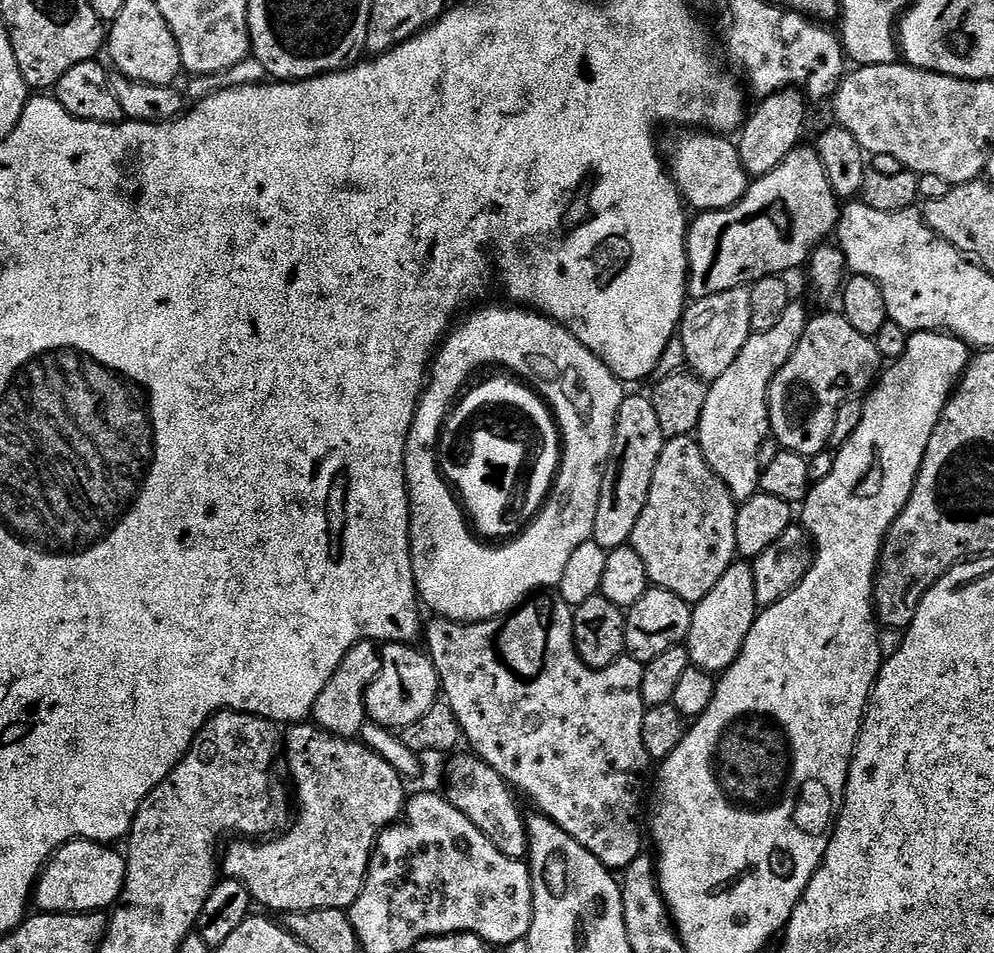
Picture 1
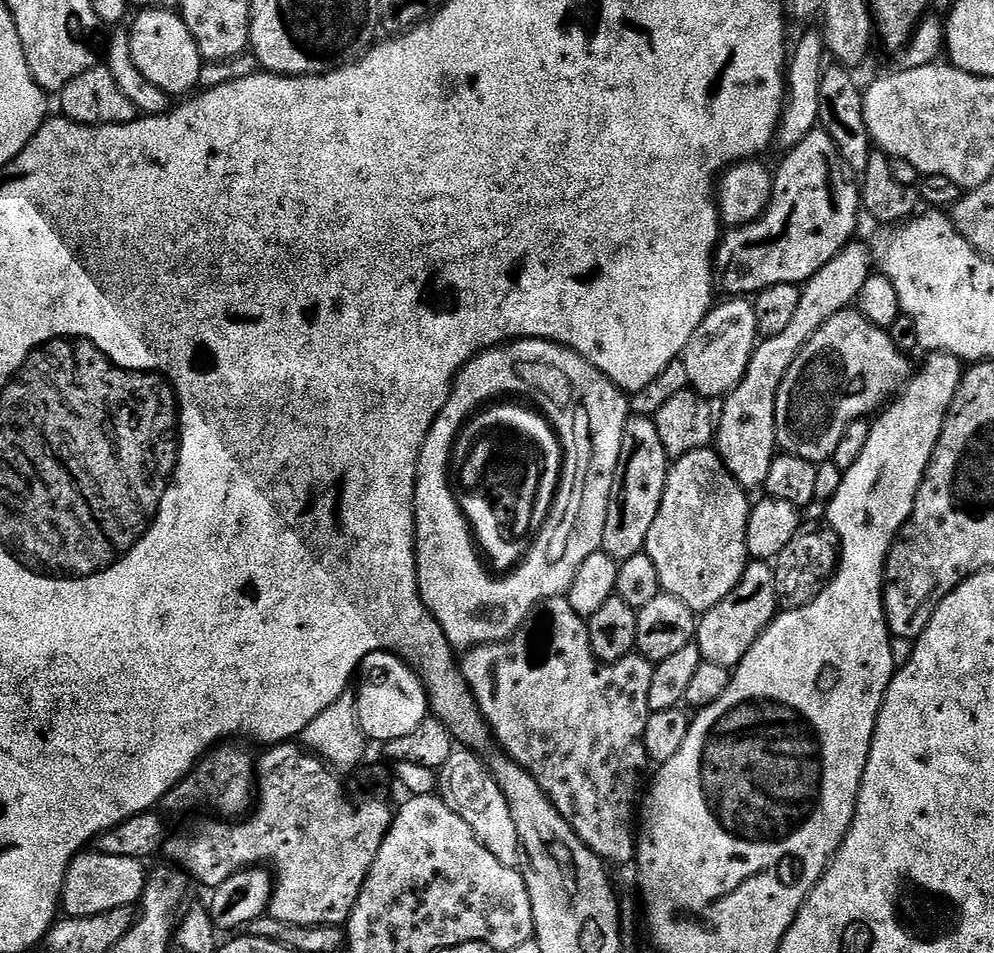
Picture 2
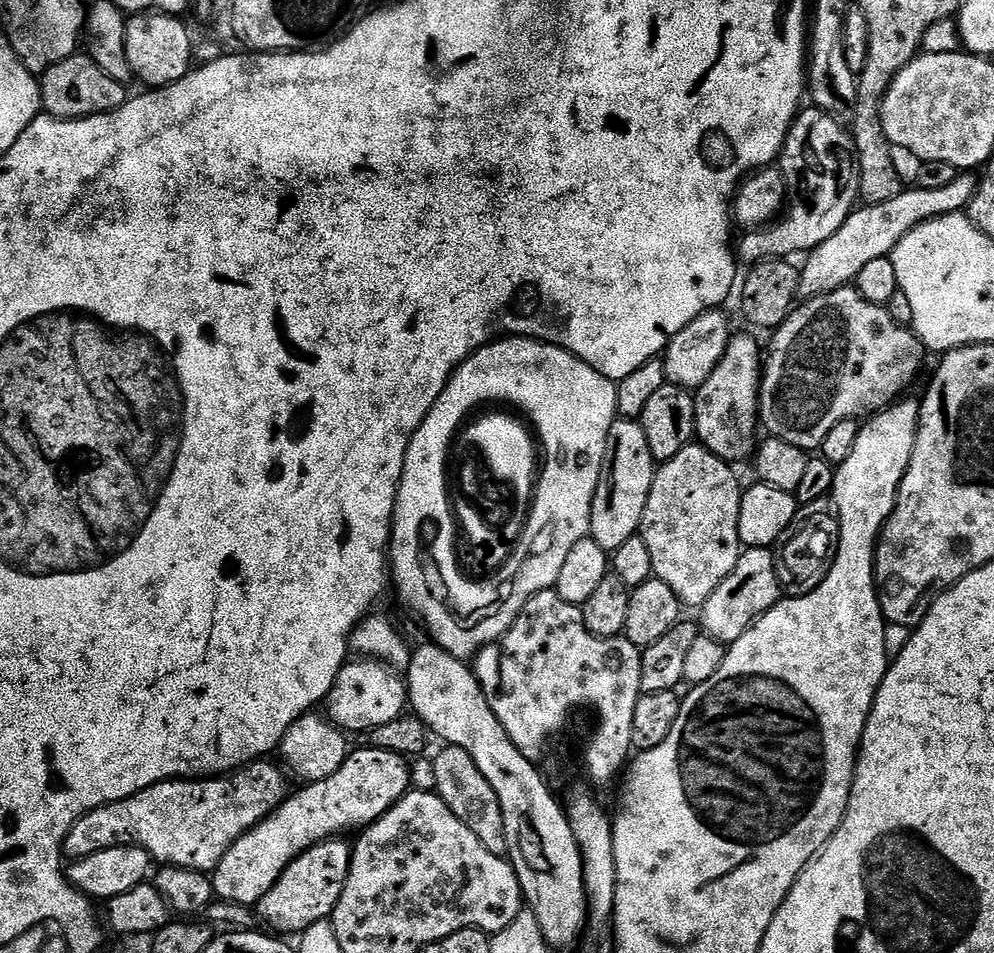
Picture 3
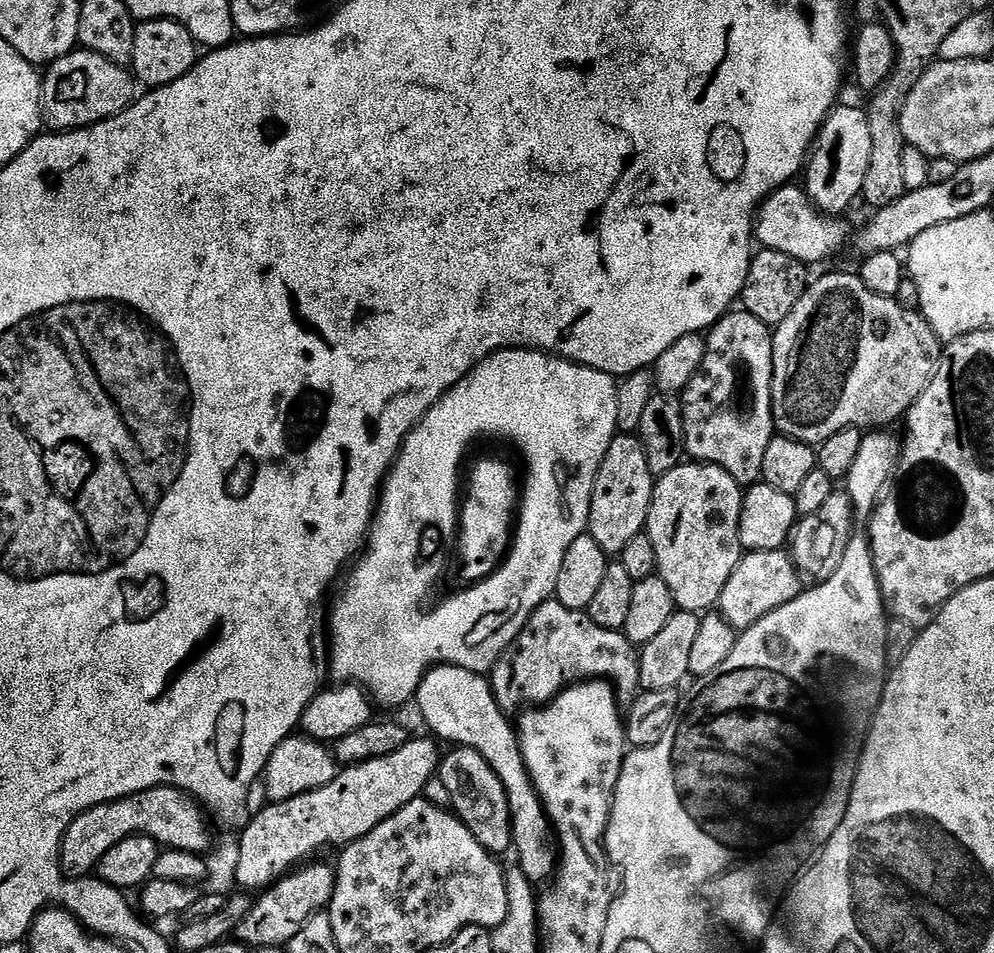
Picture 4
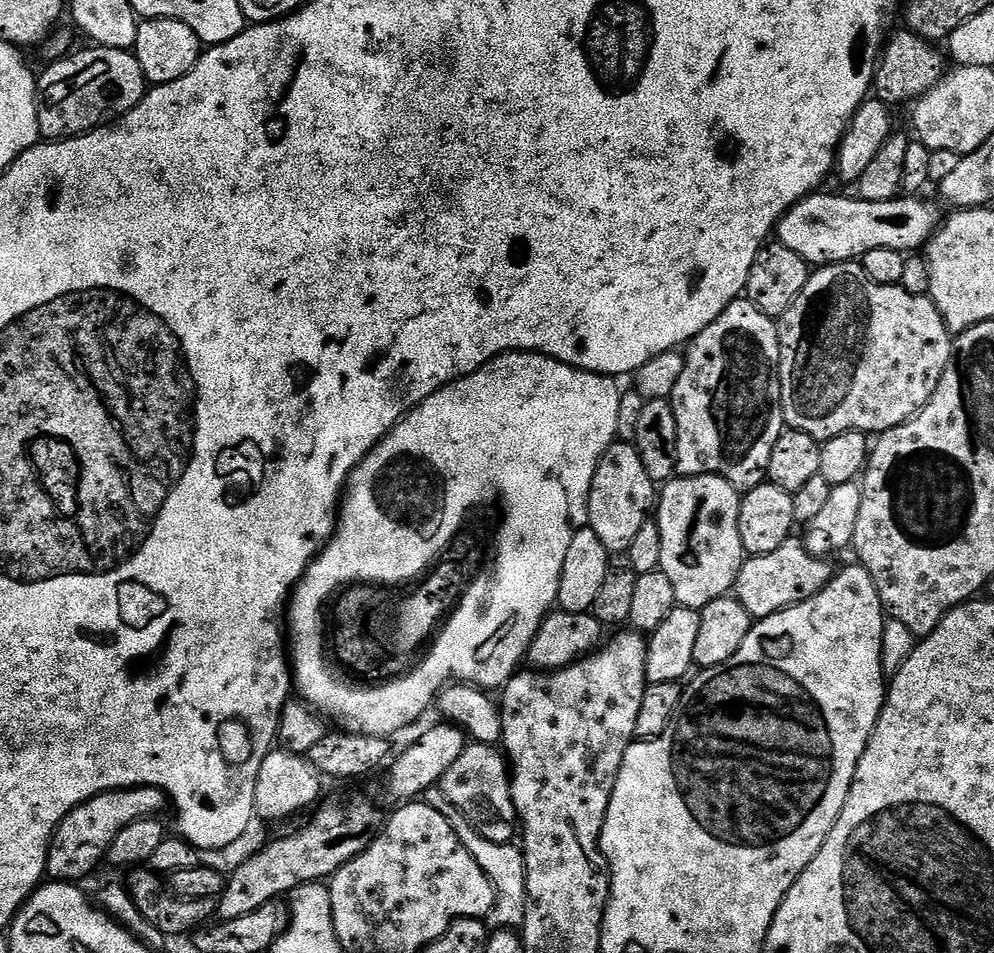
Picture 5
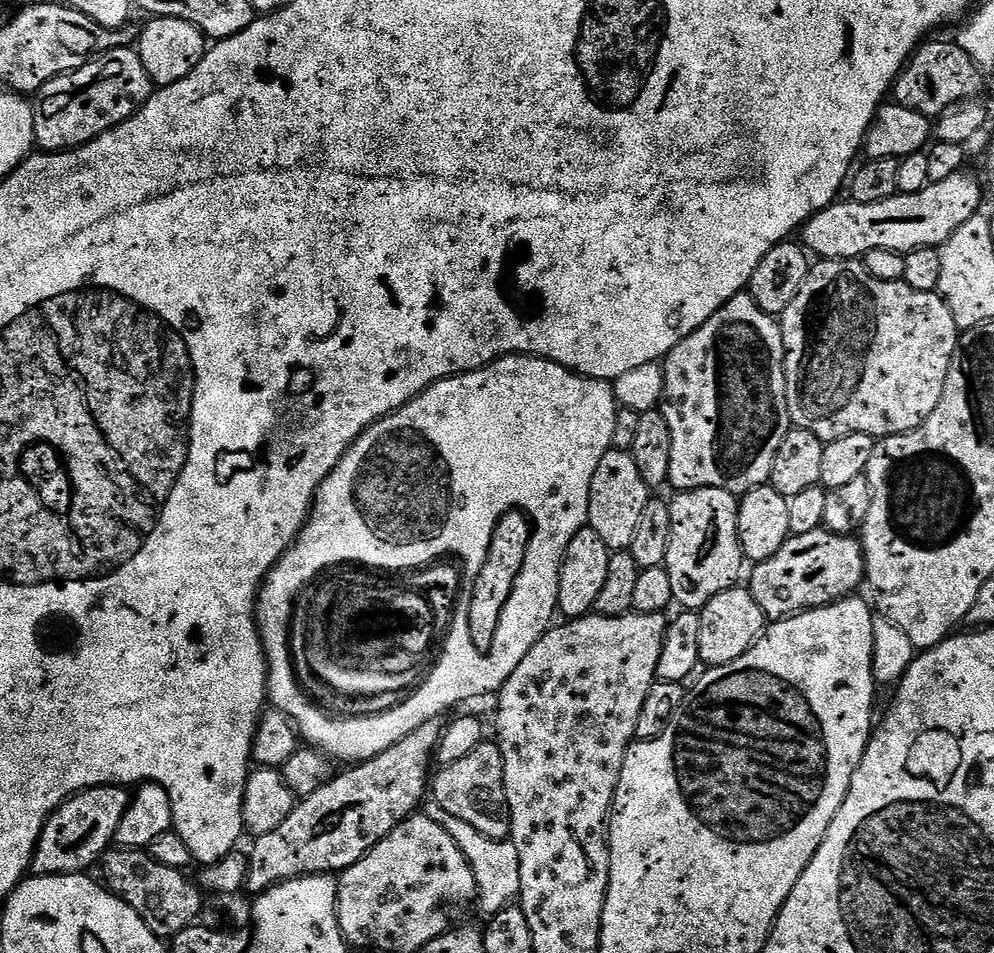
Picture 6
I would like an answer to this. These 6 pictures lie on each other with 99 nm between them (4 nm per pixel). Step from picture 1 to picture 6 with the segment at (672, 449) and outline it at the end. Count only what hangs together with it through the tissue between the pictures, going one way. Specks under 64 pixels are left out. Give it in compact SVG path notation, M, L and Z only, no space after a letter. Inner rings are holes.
M699 488L671 497L672 537L663 567L670 574L673 601L681 609L699 610L722 590L737 587L740 571L746 567L744 552L740 549L737 497L726 490Z

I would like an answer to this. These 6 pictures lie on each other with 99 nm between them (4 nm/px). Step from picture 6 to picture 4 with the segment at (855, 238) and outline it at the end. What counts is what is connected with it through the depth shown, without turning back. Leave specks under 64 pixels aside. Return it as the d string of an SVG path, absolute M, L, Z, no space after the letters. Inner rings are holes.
M799 183L784 184L760 205L754 221L754 240L761 249L778 250L790 254L790 258L801 260L806 266L813 266L843 250L848 240L848 228L840 220L843 219L821 212Z

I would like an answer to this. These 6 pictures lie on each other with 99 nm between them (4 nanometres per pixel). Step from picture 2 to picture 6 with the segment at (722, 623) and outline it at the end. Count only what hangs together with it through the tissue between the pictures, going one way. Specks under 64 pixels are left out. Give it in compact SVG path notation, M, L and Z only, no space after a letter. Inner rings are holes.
M822 527L810 534L789 536L788 540L774 554L774 558L766 558L761 564L751 569L752 584L750 591L758 606L762 606L765 617L769 621L787 620L790 616L797 616L800 612L808 612L811 608L824 608L845 596L851 596L857 591L859 584L865 583L864 550L855 535L843 532L829 532Z

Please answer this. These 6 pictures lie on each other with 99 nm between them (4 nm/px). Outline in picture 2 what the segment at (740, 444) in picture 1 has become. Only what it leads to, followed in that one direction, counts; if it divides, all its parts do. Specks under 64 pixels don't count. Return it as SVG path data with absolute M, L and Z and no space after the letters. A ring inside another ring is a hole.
M849 242L831 256L812 277L804 281L798 302L798 310L794 310L794 318L777 336L761 339L757 343L751 360L748 361L748 369L739 384L723 397L724 409L719 409L718 423L714 428L714 448L720 453L720 461L728 468L728 472L746 490L760 488L766 482L766 474L770 474L772 457L777 455L778 445L776 443L776 391L780 389L780 383L784 377L785 370L792 365L792 360L799 352L800 347L808 341L809 336L816 331L822 321L830 319L835 312L845 311L855 301L856 295L862 288L862 282L870 275L868 268L868 248L864 244Z

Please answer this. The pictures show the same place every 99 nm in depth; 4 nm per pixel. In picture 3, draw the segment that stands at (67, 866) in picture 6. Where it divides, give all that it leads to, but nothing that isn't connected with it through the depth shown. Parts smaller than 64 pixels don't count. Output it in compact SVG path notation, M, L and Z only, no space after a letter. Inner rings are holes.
M253 762L227 778L164 780L161 784L150 786L125 800L103 804L98 810L83 816L72 827L70 834L64 839L64 856L75 862L111 848L145 848L153 861L160 866L215 866L219 864L222 855L220 836L224 842L237 840L243 832L249 832L264 817L272 815L289 795L281 765L268 763L272 762Z

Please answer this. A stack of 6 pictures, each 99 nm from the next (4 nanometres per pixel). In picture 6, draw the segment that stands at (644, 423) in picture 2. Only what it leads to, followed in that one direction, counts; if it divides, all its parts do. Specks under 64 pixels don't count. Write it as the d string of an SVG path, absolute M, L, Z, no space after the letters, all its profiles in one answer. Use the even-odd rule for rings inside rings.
M609 450L602 462L598 462L598 470L594 470L594 479L590 481L587 527L592 528L612 552L631 549L634 530L638 530L642 510L646 510L649 499L650 490L646 482L642 482L642 474L638 474L638 466L634 463L631 451Z

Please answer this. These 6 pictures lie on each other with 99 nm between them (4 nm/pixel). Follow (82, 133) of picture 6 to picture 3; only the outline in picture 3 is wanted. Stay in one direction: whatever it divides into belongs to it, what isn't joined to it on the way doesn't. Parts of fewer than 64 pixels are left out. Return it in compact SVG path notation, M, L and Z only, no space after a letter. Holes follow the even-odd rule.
M77 54L63 60L43 73L40 80L42 108L57 120L84 120L87 116L101 116L103 112L114 112L126 99L125 85L104 73L87 55Z

